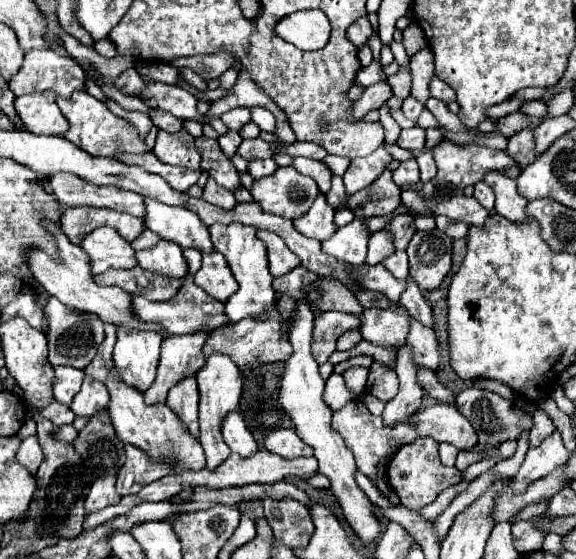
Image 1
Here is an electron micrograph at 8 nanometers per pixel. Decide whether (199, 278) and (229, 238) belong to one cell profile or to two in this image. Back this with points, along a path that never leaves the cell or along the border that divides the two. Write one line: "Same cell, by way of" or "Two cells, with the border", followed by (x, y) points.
Two cells, with the border (214, 249), (224, 255), (236, 282), (239, 284), (238, 291), (224, 303)

